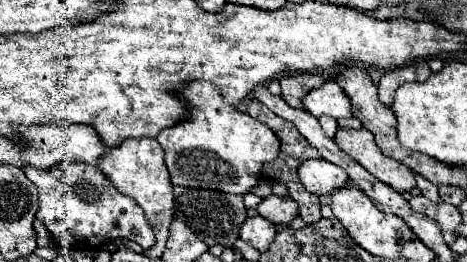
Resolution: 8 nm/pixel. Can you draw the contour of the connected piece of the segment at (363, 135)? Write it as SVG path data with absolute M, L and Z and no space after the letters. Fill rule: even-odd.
M339 126L335 142L345 154L349 154L367 172L371 172L377 180L391 186L395 192L409 192L411 188L415 188L413 170L409 170L407 166L393 158L383 156L373 140L373 134L367 128L351 130Z

